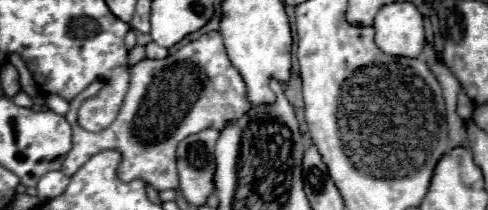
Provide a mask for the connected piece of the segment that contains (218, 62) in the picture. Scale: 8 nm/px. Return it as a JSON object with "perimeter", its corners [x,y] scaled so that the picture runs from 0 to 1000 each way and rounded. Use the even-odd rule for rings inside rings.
{"perimeter":[[[426,152],[418,171],[410,171],[406,190],[381,210],[377,229],[369,229],[365,248],[340,267],[336,286],[291,286],[283,295],[270,333],[266,333],[266,419],[254,457],[250,514],[238,552],[238,571],[209,629],[180,629],[168,619],[156,581],[156,514],[160,514],[160,476],[180,467],[189,438],[189,410],[176,419],[168,448],[160,448],[148,486],[143,486],[143,524],[135,543],[135,562],[143,571],[148,600],[148,714],[139,724],[139,752],[127,781],[127,819],[135,819],[139,838],[148,838],[164,790],[172,790],[172,771],[180,771],[193,733],[209,724],[209,714],[238,714],[250,733],[250,800],[262,790],[262,857],[295,857],[303,886],[311,886],[316,905],[344,905],[344,895],[365,895],[365,819],[361,819],[361,695],[389,638],[414,629],[422,610],[439,610],[439,619],[459,619],[459,600],[467,581],[488,581],[508,524],[512,495],[504,476],[504,410],[500,381],[492,362],[492,343],[471,305],[463,238],[459,238],[459,200],[451,152]]]}

